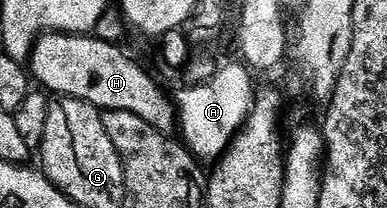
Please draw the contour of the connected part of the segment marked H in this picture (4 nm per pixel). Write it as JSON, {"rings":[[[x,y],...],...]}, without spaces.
{"rings":[[[47,32],[34,44],[34,51],[28,59],[28,69],[33,81],[38,82],[43,91],[54,96],[63,98],[75,98],[84,100],[103,112],[108,110],[119,110],[120,112],[132,112],[132,116],[140,116],[144,124],[152,124],[161,134],[170,134],[173,126],[176,126],[176,106],[160,87],[154,83],[154,78],[138,62],[133,62],[128,55],[122,51],[121,45],[105,42],[97,36],[84,34],[59,34]]]}

